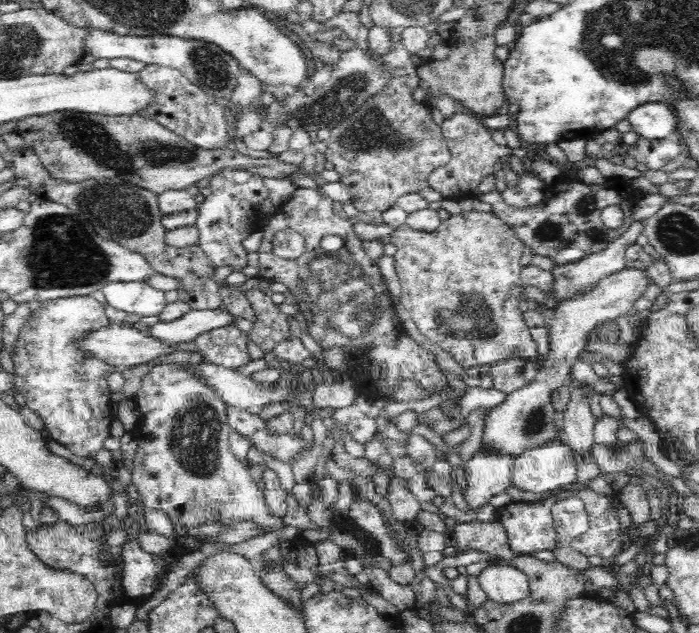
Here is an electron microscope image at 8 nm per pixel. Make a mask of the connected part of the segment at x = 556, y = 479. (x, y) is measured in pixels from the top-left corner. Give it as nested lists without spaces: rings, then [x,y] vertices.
[[[558,438],[554,442],[546,442],[544,446],[524,450],[520,456],[514,458],[511,464],[510,486],[520,490],[522,494],[544,494],[554,488],[572,484],[577,477],[577,467],[573,452],[563,446]]]

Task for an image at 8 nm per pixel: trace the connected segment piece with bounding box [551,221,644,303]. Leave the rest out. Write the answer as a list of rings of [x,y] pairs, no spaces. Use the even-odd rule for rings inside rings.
[[[634,221],[618,240],[614,240],[612,244],[608,244],[608,248],[605,248],[601,252],[584,257],[583,260],[576,263],[554,265],[554,268],[551,270],[555,277],[555,296],[552,298],[552,301],[559,303],[562,300],[568,300],[568,298],[572,298],[572,296],[576,296],[580,292],[586,292],[588,288],[592,288],[596,282],[599,282],[605,276],[624,270],[626,268],[626,263],[624,263],[626,247],[636,243],[636,239],[642,234],[643,228],[644,221]]]

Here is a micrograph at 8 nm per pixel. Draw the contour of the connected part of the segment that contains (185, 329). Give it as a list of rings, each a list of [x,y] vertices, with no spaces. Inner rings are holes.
[[[193,310],[170,322],[158,322],[146,330],[149,339],[161,343],[166,349],[176,350],[184,342],[194,342],[198,336],[235,324],[236,317],[222,310]]]

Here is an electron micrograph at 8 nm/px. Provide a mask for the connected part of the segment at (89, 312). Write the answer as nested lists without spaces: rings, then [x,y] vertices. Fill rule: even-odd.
[[[76,296],[42,303],[40,308],[31,313],[32,318],[22,328],[18,346],[11,355],[14,364],[14,388],[26,399],[26,407],[40,416],[48,439],[63,444],[74,456],[80,458],[96,456],[96,452],[104,448],[104,440],[110,436],[110,424],[114,420],[110,414],[111,392],[106,380],[117,367],[85,355],[73,345],[75,340],[80,340],[93,329],[110,325],[105,308],[106,304],[98,302],[92,296]]]

